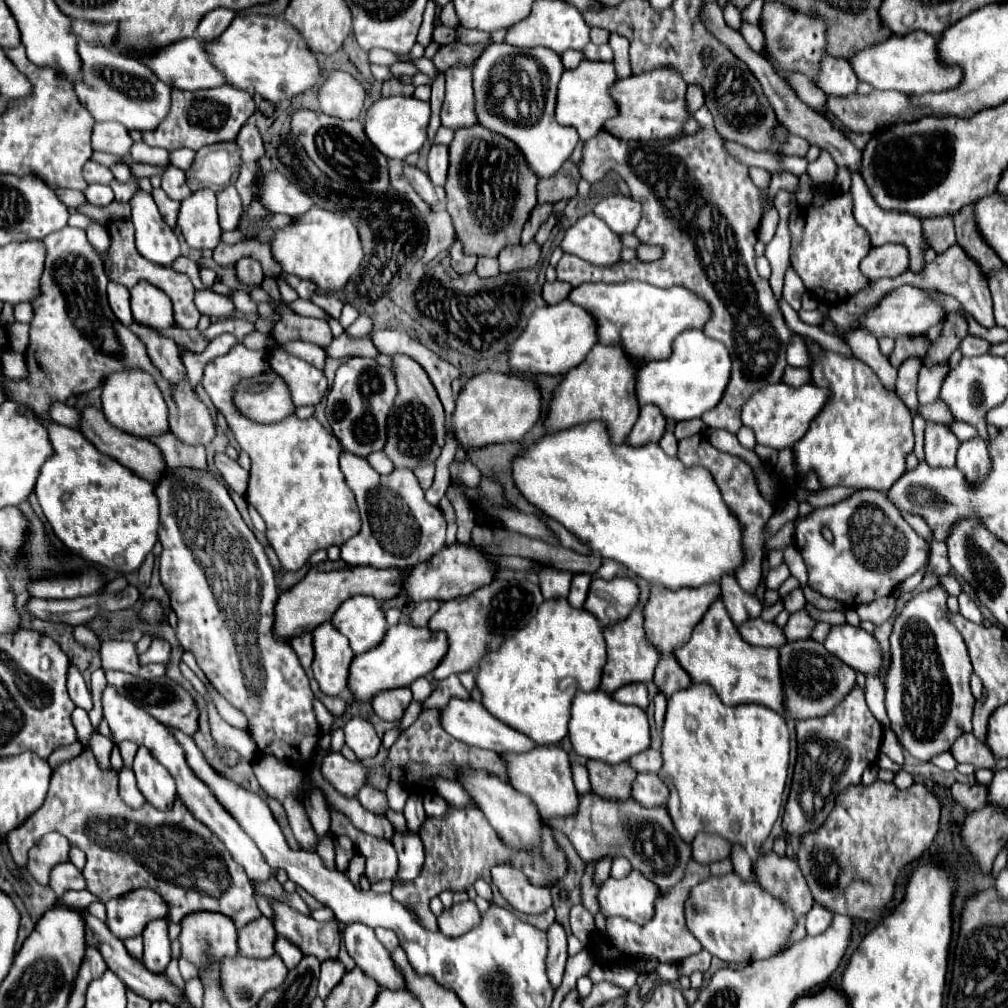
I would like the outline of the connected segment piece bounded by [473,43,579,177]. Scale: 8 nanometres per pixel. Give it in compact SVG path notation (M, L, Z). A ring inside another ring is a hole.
M509 43L489 45L475 63L473 83L475 83L475 99L477 99L477 115L479 123L491 131L499 131L501 135L511 137L511 141L519 143L523 153L527 155L527 163L531 171L539 177L551 177L565 159L571 157L575 145L579 143L579 135L575 127L563 127L555 119L555 101L557 101L557 85L563 73L561 57L547 47L515 47ZM531 65L537 67L531 69ZM507 79L511 83L511 93L519 103L519 121L507 121L505 117L491 111L489 91L495 81Z

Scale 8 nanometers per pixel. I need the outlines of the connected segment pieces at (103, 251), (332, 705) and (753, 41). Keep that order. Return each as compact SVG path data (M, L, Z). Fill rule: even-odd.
M95 223L95 225L91 225L91 227L87 229L87 239L89 239L89 243L93 245L93 249L95 249L101 257L105 257L105 255L109 253L111 237L109 237L109 233L107 233L99 223Z
M311 679L311 689L313 689L313 693L317 695L317 699L321 699L323 705L327 705L327 709L329 709L331 713L335 713L337 717L345 711L345 701L343 701L341 697L331 697L331 695L321 693L321 691L319 691L319 685L315 683L315 679Z
M743 21L739 33L743 35L743 39L749 43L749 47L751 47L753 51L759 51L759 53L763 55L763 35L761 35L761 31L759 31L757 25Z

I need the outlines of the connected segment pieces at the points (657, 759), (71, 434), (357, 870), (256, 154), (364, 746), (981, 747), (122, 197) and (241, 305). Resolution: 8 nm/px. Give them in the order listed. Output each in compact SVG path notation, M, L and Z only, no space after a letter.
M649 749L649 751L643 751L643 753L635 755L635 759L631 759L629 765L637 773L657 773L661 769L661 765L663 765L663 759L661 759L659 751Z
M45 423L45 427L49 429L49 439L55 453L53 459L47 459L47 463L41 467L35 483L35 495L55 537L87 563L101 565L123 575L139 569L157 543L159 499L155 495L155 487L145 479L139 479L139 475L123 467L119 461L103 455L89 439L83 439L79 431L71 431L69 427L57 423Z
M355 855L353 859L351 859L351 863L349 863L349 869L347 869L347 875L349 875L349 879L351 881L355 881L355 883L359 883L359 877L365 873L365 859L363 859L363 855Z
M245 123L241 127L241 131L237 135L237 145L241 149L241 157L243 157L245 165L255 165L255 161L265 155L259 129L253 123Z
M353 717L351 721L347 721L343 731L345 731L345 743L355 751L357 759L363 761L377 753L381 739L379 739L375 727L371 725L371 721L367 721L363 717Z
M963 733L953 745L951 755L957 763L971 763L975 769L995 769L995 757L985 743L979 743L973 733Z
M116 179L111 181L111 189L115 193L115 200L120 203L128 203L137 187L138 181L129 181L129 183L119 183Z
M235 291L233 295L233 302L236 309L242 313L258 314L257 305L250 299L248 292Z

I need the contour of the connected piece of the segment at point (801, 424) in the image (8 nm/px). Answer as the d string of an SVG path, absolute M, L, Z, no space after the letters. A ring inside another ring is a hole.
M783 381L771 383L767 387L759 389L755 395L751 395L751 399L747 399L747 403L743 405L741 419L743 419L743 425L753 429L759 445L781 451L781 449L787 449L793 443L797 443L799 437L803 437L807 433L809 423L827 405L827 399L831 399L829 393L831 391L811 385L811 383L801 385L801 387L791 387Z

